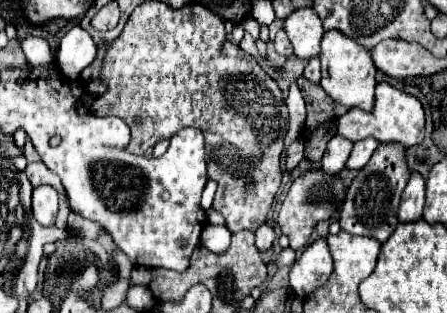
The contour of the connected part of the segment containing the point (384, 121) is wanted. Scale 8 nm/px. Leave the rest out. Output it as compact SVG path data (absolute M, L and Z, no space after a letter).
M378 83L374 111L368 113L358 107L350 109L346 115L338 117L338 133L352 141L374 137L380 143L400 143L404 149L418 147L424 141L424 109L416 97L404 91L398 91L390 83Z

